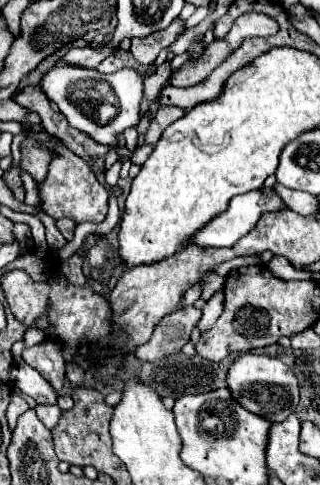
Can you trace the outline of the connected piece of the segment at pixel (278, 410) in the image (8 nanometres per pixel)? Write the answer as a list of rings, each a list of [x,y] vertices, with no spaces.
[[[259,354],[239,356],[229,366],[227,384],[239,404],[243,404],[247,410],[259,416],[267,416],[267,420],[271,422],[283,422],[299,404],[299,382],[293,370],[279,358],[259,356]]]

